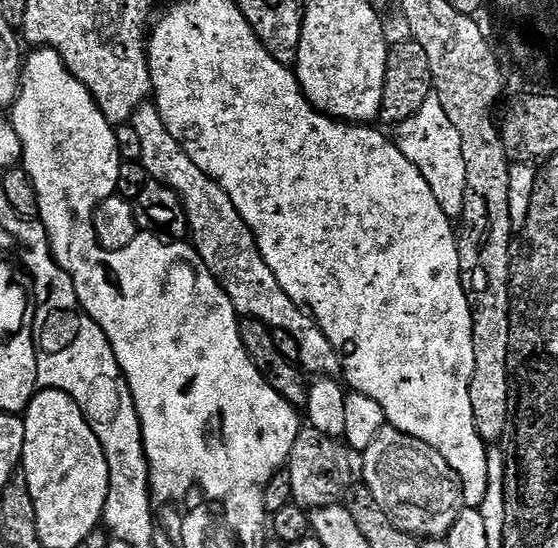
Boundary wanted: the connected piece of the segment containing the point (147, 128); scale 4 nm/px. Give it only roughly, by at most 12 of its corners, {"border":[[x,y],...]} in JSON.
{"border":[[154,104],[129,125],[148,179],[170,186],[189,241],[236,314],[297,340],[308,375],[341,360],[277,284],[218,182]]}

